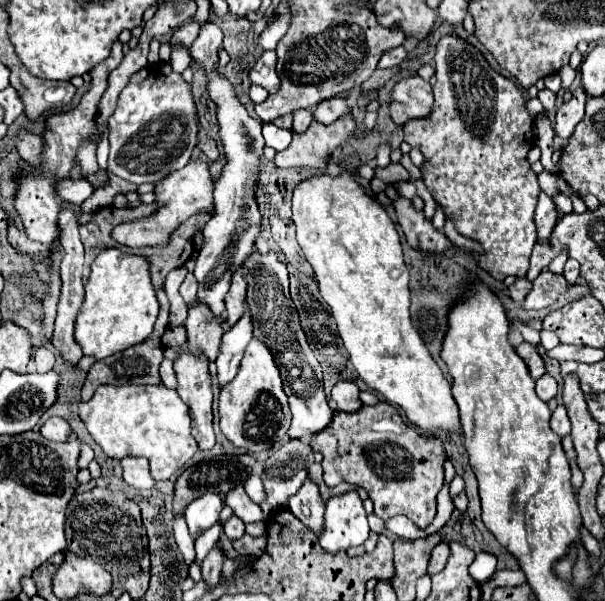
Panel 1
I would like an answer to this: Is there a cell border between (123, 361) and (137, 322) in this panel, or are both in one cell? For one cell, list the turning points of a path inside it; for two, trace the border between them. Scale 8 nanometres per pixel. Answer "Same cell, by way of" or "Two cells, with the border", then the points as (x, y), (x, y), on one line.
Two cells, with the border (97, 360), (110, 357), (113, 353), (128, 349), (147, 339), (153, 332), (160, 309), (156, 290)

